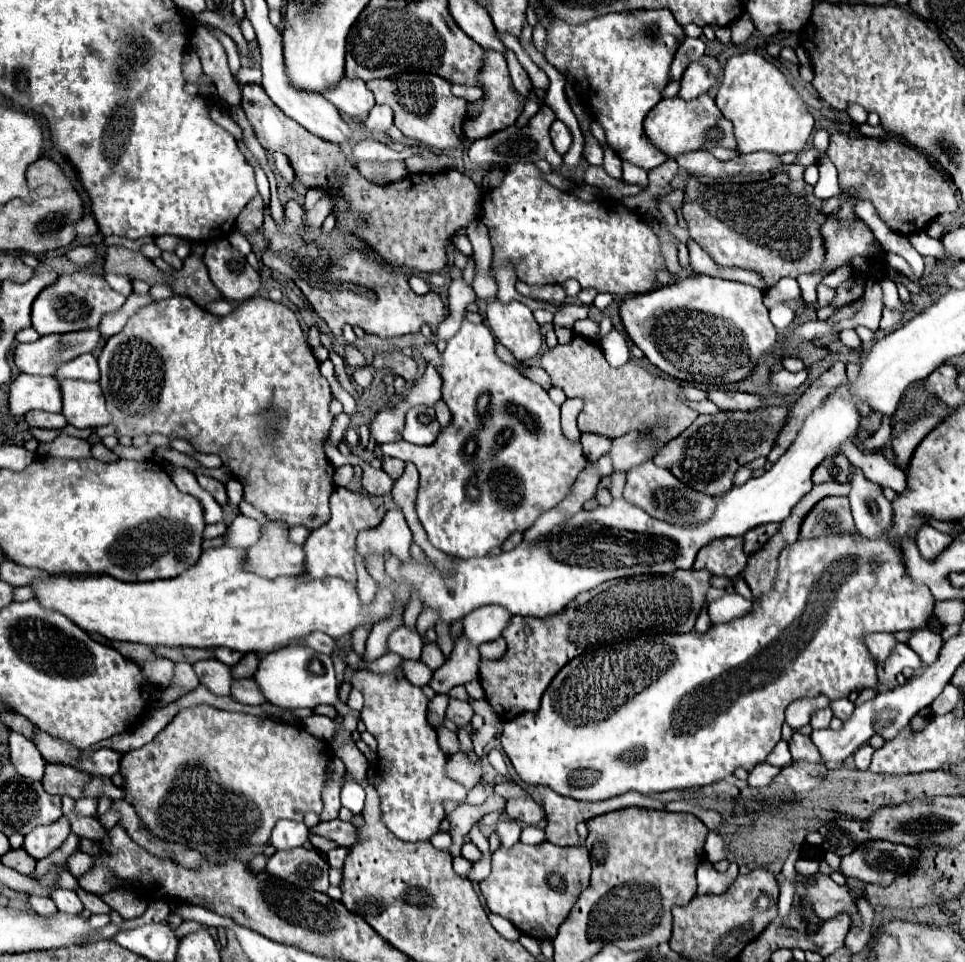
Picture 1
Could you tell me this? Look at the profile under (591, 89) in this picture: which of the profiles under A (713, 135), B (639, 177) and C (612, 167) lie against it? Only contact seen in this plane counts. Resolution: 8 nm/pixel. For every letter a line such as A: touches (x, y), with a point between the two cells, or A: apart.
A: touches (646, 136)
B: touches (635, 165)
C: touches (615, 153)

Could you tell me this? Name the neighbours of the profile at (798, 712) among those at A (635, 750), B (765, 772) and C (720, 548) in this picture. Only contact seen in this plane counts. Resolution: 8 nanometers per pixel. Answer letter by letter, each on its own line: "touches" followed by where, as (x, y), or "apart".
A: touches (803, 698)
B: apart
C: apart

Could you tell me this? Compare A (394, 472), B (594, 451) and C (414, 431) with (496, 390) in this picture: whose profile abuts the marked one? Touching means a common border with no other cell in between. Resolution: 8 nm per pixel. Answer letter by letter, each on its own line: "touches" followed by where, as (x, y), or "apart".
A: touches (395, 457)
B: touches (583, 451)
C: touches (423, 445)

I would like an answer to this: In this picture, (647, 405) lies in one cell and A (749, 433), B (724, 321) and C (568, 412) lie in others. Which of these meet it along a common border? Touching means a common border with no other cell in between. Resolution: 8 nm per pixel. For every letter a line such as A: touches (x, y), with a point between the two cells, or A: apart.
A: touches (681, 432)
B: touches (673, 378)
C: touches (580, 411)

